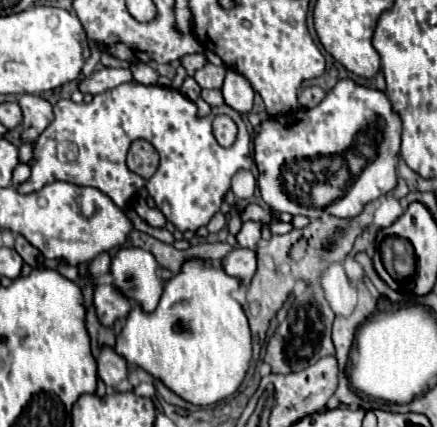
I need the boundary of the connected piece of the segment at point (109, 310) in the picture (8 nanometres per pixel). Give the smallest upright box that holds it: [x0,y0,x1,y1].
[94,284,131,328]

